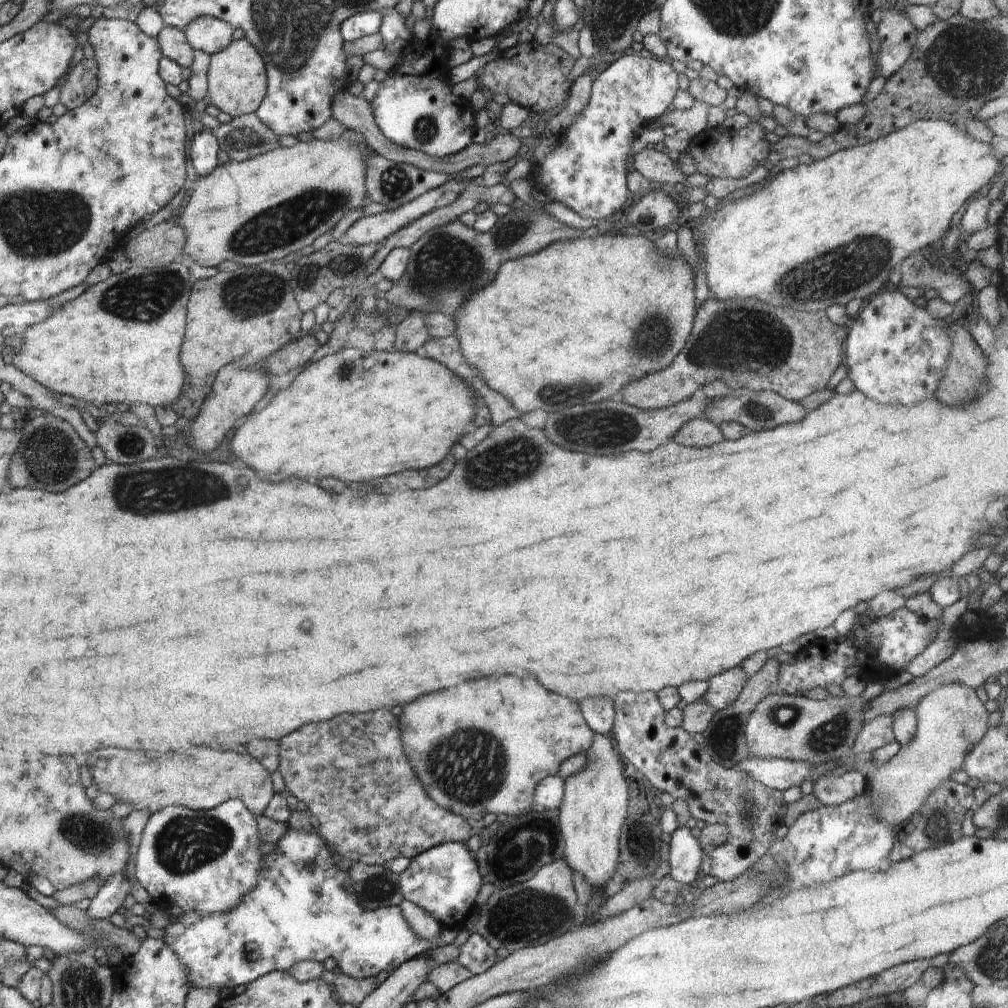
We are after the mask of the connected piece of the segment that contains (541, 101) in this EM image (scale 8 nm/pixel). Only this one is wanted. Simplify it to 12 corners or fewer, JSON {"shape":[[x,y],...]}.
{"shape":[[517,43],[484,64],[479,88],[531,113],[568,99],[576,60]]}

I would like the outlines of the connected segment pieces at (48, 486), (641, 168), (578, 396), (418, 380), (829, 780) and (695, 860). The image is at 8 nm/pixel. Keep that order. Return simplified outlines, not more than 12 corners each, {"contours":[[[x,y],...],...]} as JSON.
{"contours":[[[61,417],[28,418],[7,488],[58,493],[96,468]],[[652,148],[634,156],[634,170],[659,185],[684,180],[669,156]],[[654,235],[508,260],[456,314],[522,414],[668,368],[694,272]],[[423,353],[312,361],[229,443],[262,478],[438,464],[475,394]],[[856,770],[821,776],[813,787],[820,803],[840,806],[867,791]],[[679,827],[670,840],[670,875],[692,884],[703,851],[690,831]]]}

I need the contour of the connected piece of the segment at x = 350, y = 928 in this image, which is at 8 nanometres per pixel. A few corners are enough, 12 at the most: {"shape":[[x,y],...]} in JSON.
{"shape":[[316,832],[164,939],[220,995],[314,960],[356,979],[450,945],[365,909]]}

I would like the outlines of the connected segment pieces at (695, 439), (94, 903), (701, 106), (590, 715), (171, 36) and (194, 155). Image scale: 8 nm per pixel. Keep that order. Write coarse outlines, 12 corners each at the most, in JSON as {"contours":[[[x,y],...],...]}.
{"contours":[[[698,417],[686,422],[672,440],[704,448],[722,442],[722,432]],[[126,870],[99,889],[85,911],[108,919],[127,902],[132,884]],[[696,102],[684,112],[666,112],[653,127],[673,126],[691,138],[707,128],[708,105]],[[596,696],[580,702],[588,726],[609,736],[615,700]],[[165,26],[156,36],[162,56],[188,68],[193,46],[178,28]],[[210,130],[194,135],[190,148],[195,177],[218,167],[217,138]]]}

